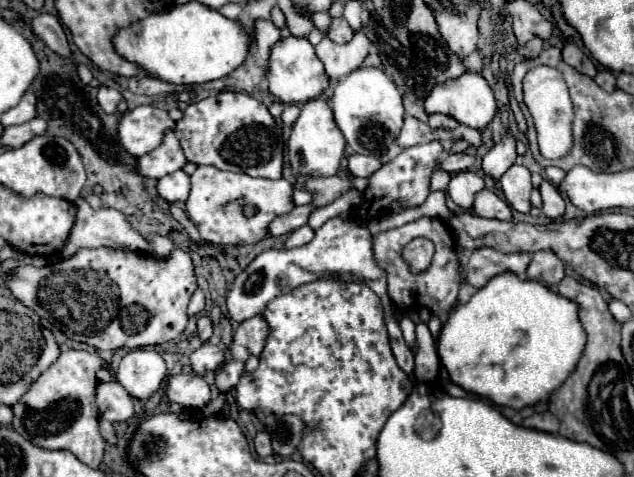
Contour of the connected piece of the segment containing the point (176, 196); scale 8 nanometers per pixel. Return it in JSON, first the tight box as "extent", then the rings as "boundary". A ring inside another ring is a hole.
{"extent":[156,171,190,203],"boundary":[[[174,171],[162,179],[158,179],[156,193],[166,203],[180,203],[186,201],[190,189],[190,177],[184,171]]]}

